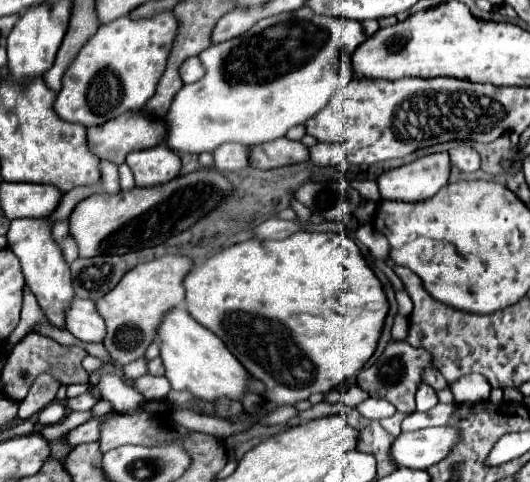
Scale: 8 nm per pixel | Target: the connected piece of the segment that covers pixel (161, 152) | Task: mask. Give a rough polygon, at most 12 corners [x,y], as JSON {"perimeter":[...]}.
{"perimeter":[[166,146],[130,152],[138,186],[164,184],[180,172]]}

